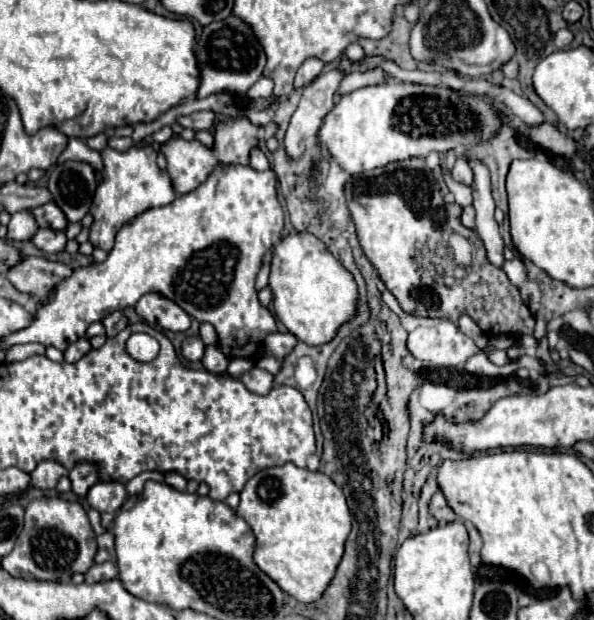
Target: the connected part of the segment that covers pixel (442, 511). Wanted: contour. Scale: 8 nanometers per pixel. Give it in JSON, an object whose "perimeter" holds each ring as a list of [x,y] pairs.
{"perimeter":[[[437,492],[437,494],[431,498],[429,508],[431,508],[431,514],[433,514],[437,520],[445,520],[445,522],[457,520],[457,514],[453,514],[453,510],[449,508],[447,498],[443,496],[443,492]]]}

